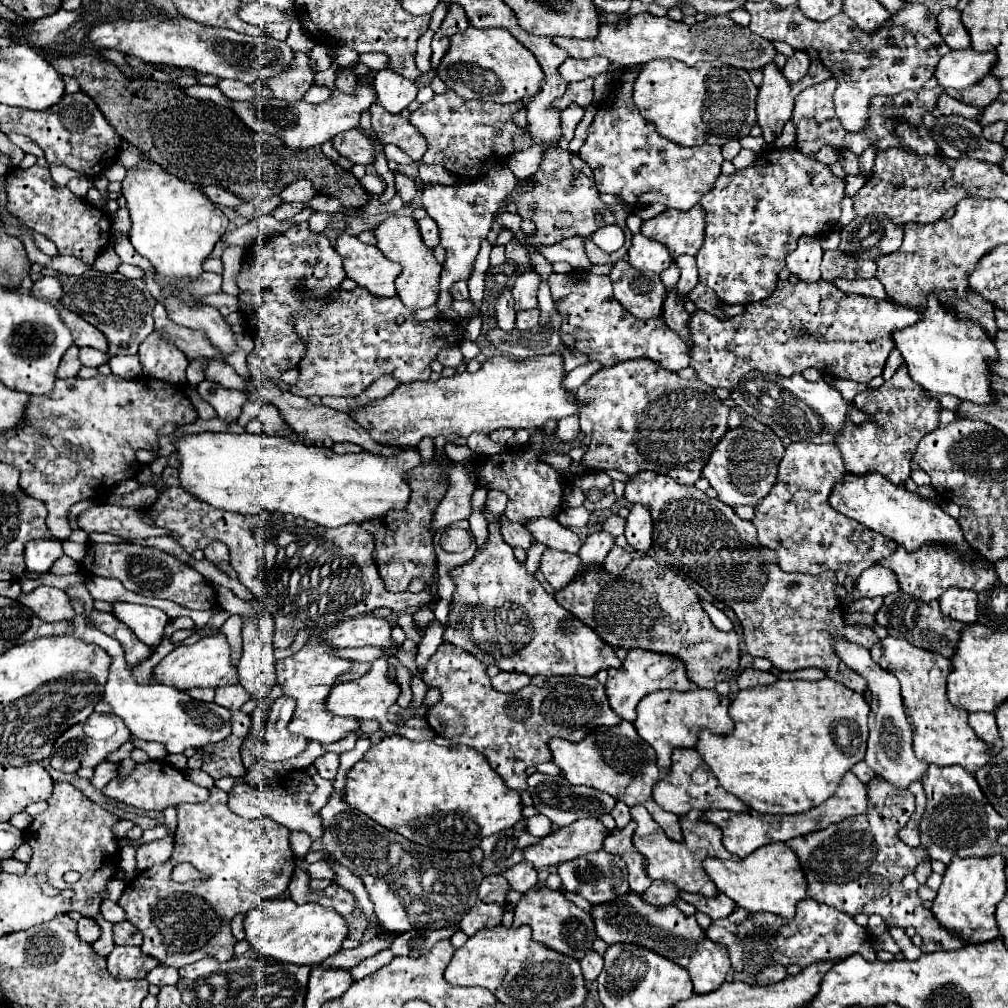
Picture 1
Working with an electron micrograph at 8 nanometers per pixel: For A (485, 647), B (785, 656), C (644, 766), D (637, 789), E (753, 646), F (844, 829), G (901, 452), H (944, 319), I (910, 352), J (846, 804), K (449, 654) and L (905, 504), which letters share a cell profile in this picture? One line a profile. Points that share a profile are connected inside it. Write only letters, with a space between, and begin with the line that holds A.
A
B E
C D
F
G
H I
J
K
L

